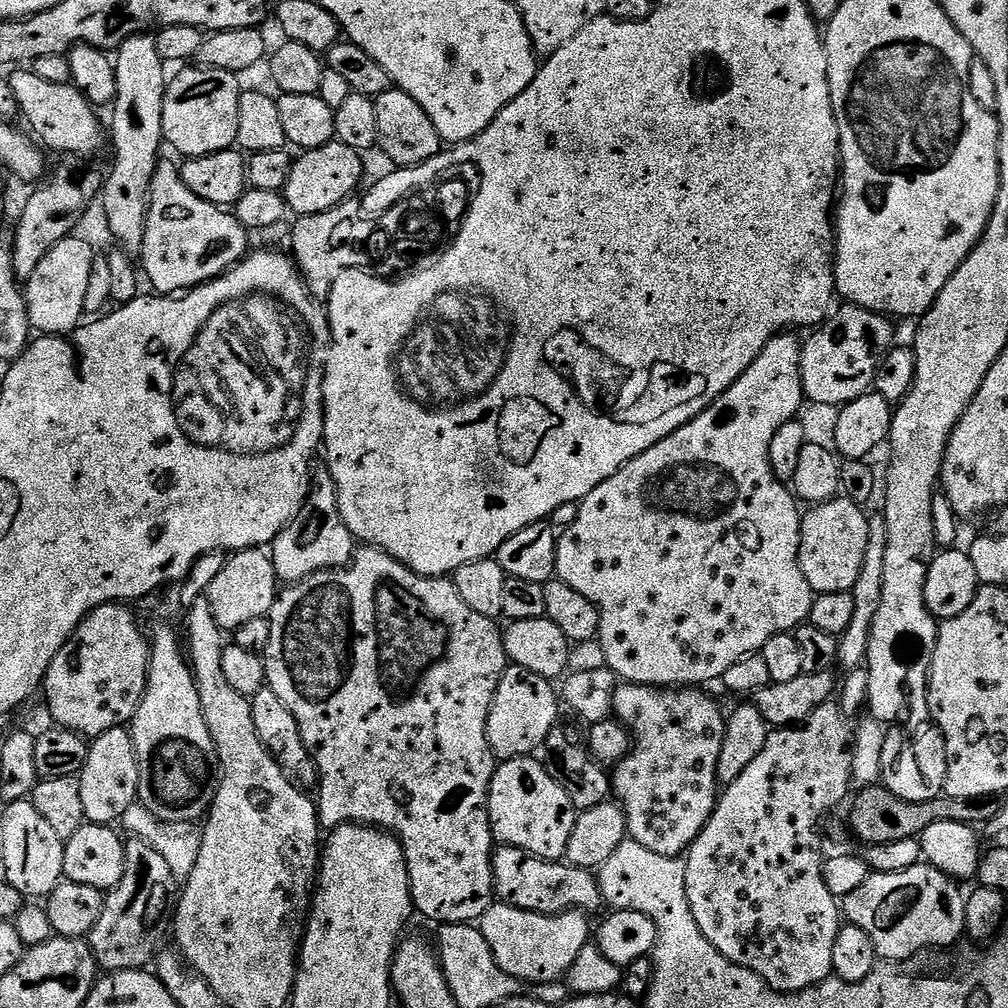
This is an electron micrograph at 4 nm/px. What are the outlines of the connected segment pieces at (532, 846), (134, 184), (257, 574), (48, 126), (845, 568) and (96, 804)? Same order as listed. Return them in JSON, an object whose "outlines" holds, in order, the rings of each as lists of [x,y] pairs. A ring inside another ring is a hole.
{"outlines":[[[[519,756],[516,760],[503,761],[497,767],[488,791],[488,817],[492,823],[492,838],[497,845],[509,844],[543,860],[560,862],[568,855],[570,834],[574,834],[574,822],[578,809],[570,802],[570,794],[550,778],[547,767],[532,756]]],[[[152,34],[132,36],[125,44],[120,45],[114,56],[116,81],[118,90],[112,112],[112,128],[110,124],[110,148],[116,151],[112,160],[112,173],[106,176],[102,184],[102,204],[104,200],[104,220],[108,223],[108,232],[116,239],[115,243],[123,248],[129,256],[136,258],[143,253],[146,238],[146,222],[152,199],[152,179],[156,173],[156,165],[162,159],[160,144],[165,143],[162,126],[162,106],[164,105],[164,89],[166,62],[156,49],[156,37]]],[[[245,548],[242,552],[229,555],[229,560],[216,572],[216,577],[208,584],[206,598],[210,602],[210,610],[214,610],[214,622],[223,628],[225,633],[235,633],[236,629],[242,627],[245,622],[253,618],[262,618],[272,611],[274,602],[278,595],[278,577],[272,565],[271,555],[260,548]]],[[[16,70],[13,72],[16,73],[11,73],[10,79],[14,94],[18,98],[20,116],[22,120],[25,120],[23,123],[30,129],[31,135],[35,137],[45,149],[53,148],[56,152],[96,152],[103,144],[105,147],[105,125],[104,128],[100,125],[100,120],[96,117],[97,109],[76,87],[72,84],[46,82],[44,79],[38,78],[38,74],[34,74],[30,70]]],[[[837,498],[824,504],[809,507],[800,518],[800,565],[802,574],[806,574],[806,582],[810,582],[813,593],[851,592],[854,582],[858,582],[858,574],[862,570],[862,558],[866,558],[866,542],[868,541],[868,516],[855,500]]],[[[127,727],[106,730],[88,744],[88,756],[78,773],[82,786],[82,810],[89,824],[115,825],[133,811],[140,794],[140,771],[132,733]]]]}

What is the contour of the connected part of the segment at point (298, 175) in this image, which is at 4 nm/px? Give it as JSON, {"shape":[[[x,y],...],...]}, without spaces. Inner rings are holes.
{"shape":[[[333,142],[321,148],[301,151],[293,159],[290,178],[283,190],[283,198],[297,217],[322,214],[343,200],[349,199],[364,176],[365,157],[350,150],[350,146]]]}

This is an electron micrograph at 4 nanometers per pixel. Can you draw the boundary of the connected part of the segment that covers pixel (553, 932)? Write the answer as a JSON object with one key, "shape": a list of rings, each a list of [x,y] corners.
{"shape":[[[493,902],[486,910],[486,914],[480,917],[478,927],[486,938],[490,950],[494,954],[494,962],[506,970],[514,978],[523,980],[525,985],[550,984],[554,980],[567,977],[570,966],[574,966],[574,958],[590,942],[589,917],[583,911],[559,912],[557,916],[544,916],[540,912],[527,912],[521,908],[515,908],[512,904]]]}

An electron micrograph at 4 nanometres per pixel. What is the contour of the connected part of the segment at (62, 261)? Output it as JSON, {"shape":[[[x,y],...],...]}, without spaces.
{"shape":[[[73,234],[58,242],[54,250],[50,250],[50,254],[46,254],[42,262],[38,262],[38,270],[34,270],[34,274],[30,274],[30,278],[23,285],[24,301],[28,307],[28,322],[35,331],[37,328],[37,333],[45,336],[67,337],[75,333],[85,319],[86,289],[90,287],[90,270],[94,270],[94,258],[98,252],[78,237],[79,235]]]}

